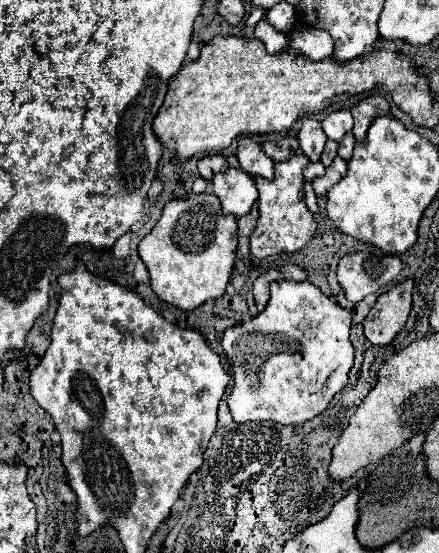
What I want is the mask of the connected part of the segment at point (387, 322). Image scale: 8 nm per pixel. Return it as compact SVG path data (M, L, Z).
M405 280L383 292L365 318L365 338L375 346L391 346L395 336L405 328L411 310L413 280Z

